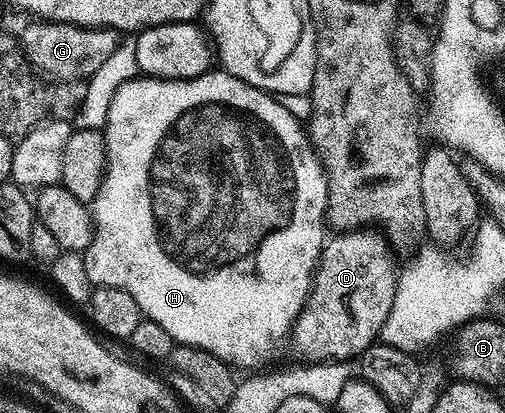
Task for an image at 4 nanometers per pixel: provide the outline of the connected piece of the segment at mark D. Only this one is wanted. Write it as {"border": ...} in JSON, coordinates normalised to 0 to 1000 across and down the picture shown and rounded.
{"border":[[[715,550],[673,559],[657,571],[644,581],[642,603],[632,613],[634,637],[626,644],[618,700],[574,809],[576,823],[586,823],[588,840],[610,855],[612,877],[695,877],[711,867],[750,818],[780,736],[788,637],[784,642],[784,622],[776,615],[778,596],[758,562],[737,550]]]}

